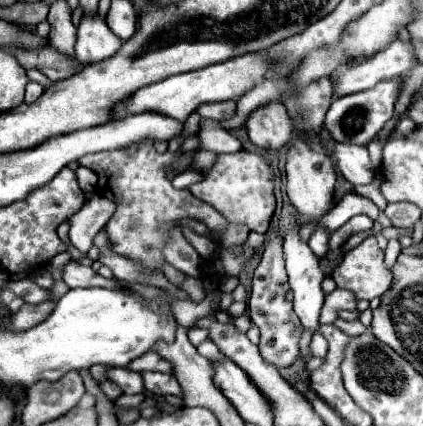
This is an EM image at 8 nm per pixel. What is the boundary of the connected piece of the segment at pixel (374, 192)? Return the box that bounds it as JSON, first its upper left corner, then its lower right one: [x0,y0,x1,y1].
[354,181,387,210]

